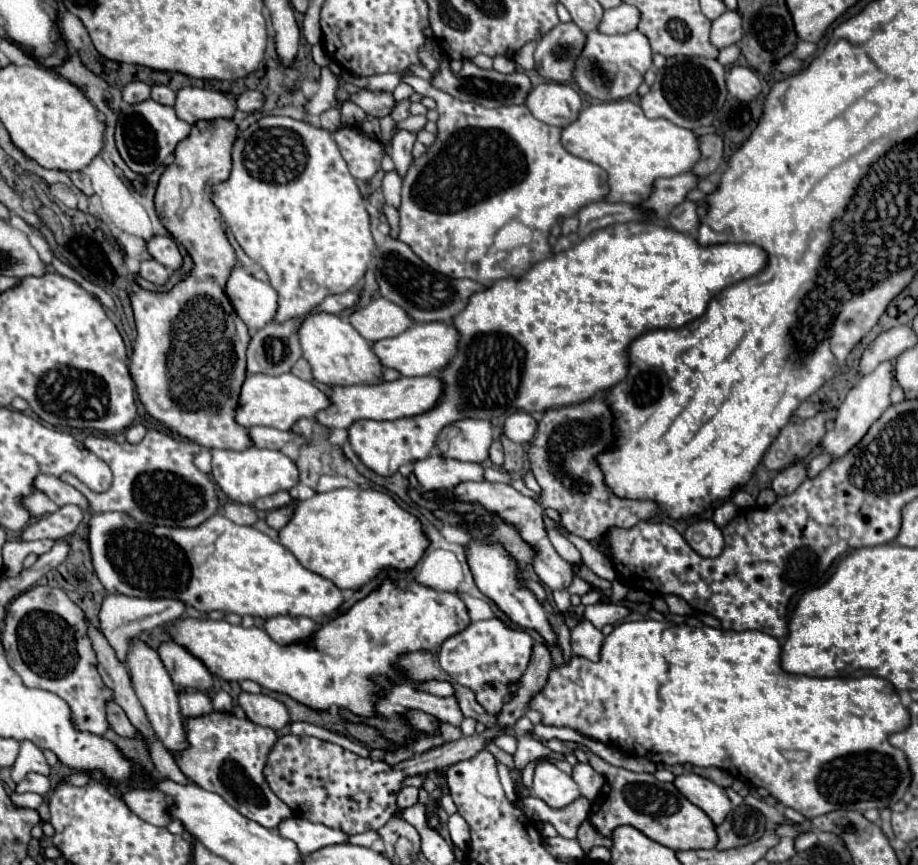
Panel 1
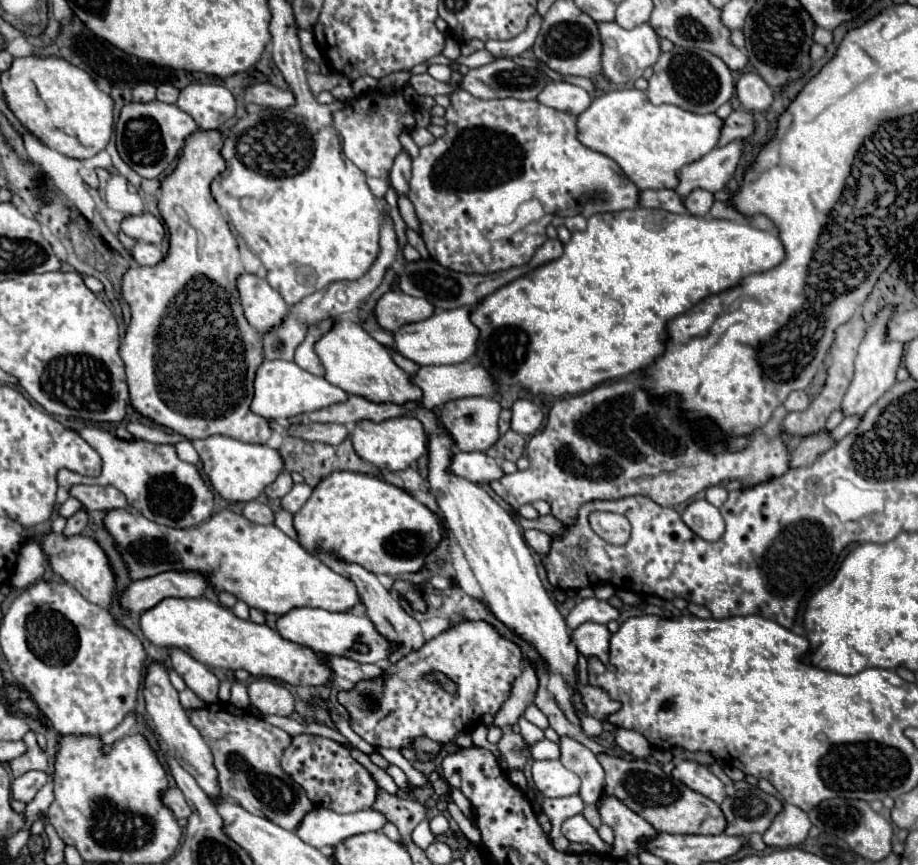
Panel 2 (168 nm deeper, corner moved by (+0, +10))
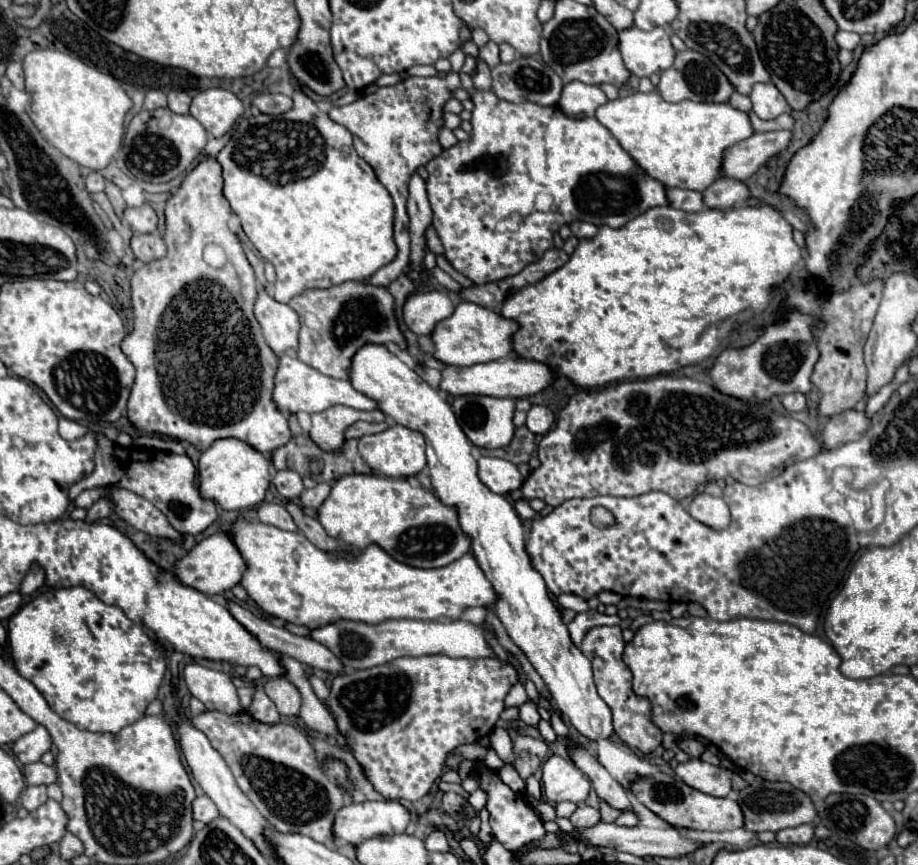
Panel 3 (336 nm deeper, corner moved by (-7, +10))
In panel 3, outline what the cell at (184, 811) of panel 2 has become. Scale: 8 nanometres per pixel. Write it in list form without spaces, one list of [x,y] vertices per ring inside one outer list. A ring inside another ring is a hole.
[[[206,795],[196,797],[192,803],[192,811],[194,811],[194,819],[202,821],[202,823],[210,823],[212,819],[218,817],[218,809],[212,803],[212,799],[208,799]]]

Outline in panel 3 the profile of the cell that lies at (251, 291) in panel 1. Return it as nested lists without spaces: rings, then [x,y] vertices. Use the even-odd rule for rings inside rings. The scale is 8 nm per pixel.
[[[260,289],[254,315],[262,327],[266,343],[272,347],[272,351],[276,351],[276,355],[298,347],[300,323],[290,305],[278,303],[266,289]]]

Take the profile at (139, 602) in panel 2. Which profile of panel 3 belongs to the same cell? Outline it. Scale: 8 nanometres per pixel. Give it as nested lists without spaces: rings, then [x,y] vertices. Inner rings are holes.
[[[218,531],[210,537],[206,537],[204,541],[200,541],[196,547],[192,547],[186,557],[176,561],[174,577],[180,583],[184,583],[184,585],[188,585],[188,587],[192,587],[200,593],[218,595],[218,593],[224,593],[228,589],[232,589],[236,583],[240,583],[244,569],[246,569],[246,563],[242,559],[242,555],[236,551],[228,533]]]

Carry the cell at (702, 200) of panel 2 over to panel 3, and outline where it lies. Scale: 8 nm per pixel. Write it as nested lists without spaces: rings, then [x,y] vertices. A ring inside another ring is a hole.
[[[728,177],[716,179],[710,187],[702,191],[704,205],[710,209],[730,209],[742,205],[744,199],[750,195],[748,187],[742,181],[734,181]]]

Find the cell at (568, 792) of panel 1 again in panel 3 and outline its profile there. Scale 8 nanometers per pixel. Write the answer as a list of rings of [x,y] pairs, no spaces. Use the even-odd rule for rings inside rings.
[[[550,755],[542,767],[542,787],[546,799],[584,803],[590,791],[590,779],[570,761]]]

